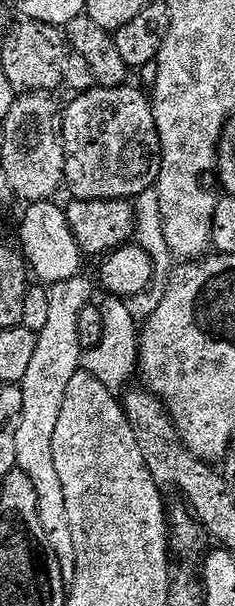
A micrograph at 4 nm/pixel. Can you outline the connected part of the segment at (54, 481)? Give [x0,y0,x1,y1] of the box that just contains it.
[17,274,92,577]

